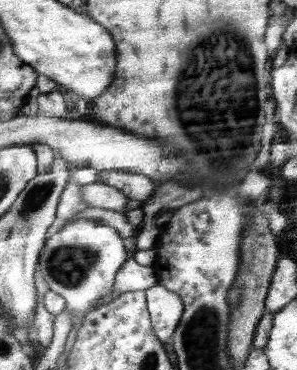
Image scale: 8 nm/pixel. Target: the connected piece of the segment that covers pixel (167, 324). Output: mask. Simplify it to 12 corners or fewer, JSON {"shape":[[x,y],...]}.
{"shape":[[159,283],[146,290],[152,328],[167,342],[181,297]]}

